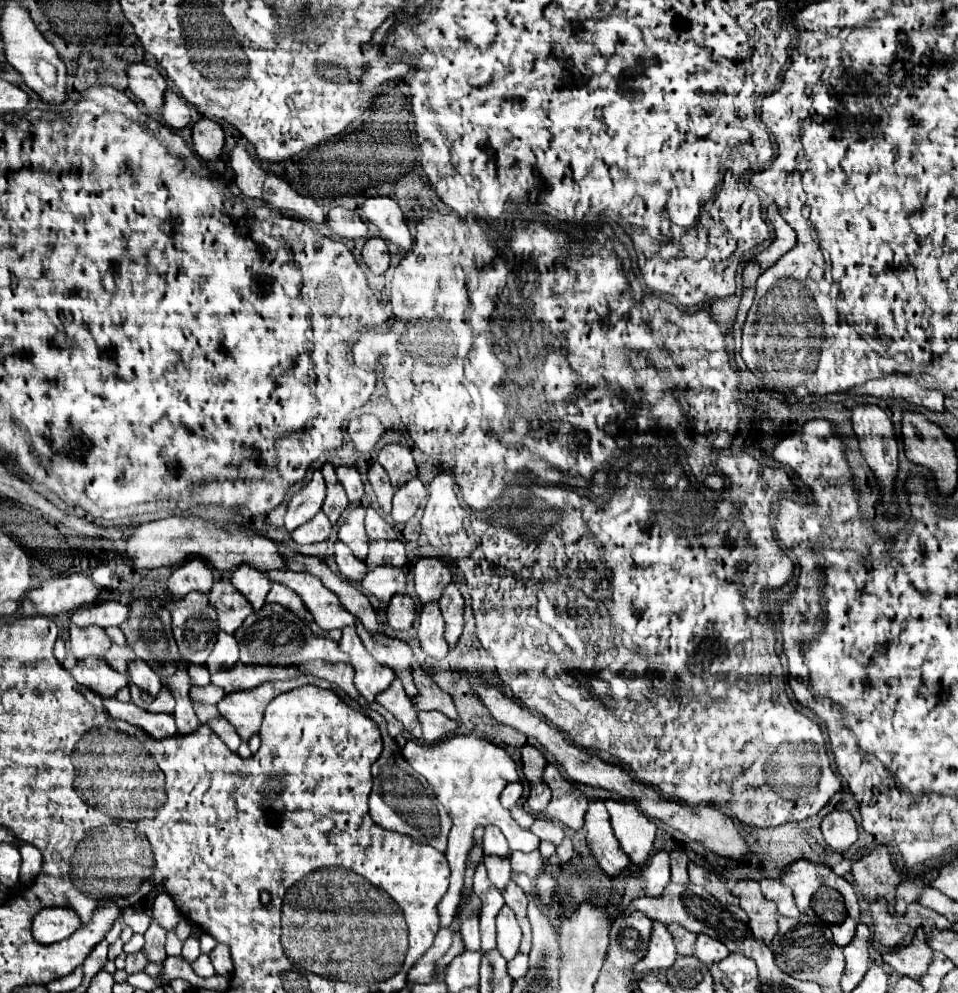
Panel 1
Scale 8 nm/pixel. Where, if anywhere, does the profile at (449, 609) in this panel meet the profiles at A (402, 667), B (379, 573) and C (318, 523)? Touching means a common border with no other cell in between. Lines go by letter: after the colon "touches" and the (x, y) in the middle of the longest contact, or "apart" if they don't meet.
A: apart
B: apart
C: apart

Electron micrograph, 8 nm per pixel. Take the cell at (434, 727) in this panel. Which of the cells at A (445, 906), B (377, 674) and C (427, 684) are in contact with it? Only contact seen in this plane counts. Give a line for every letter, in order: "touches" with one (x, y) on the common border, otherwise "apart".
A: touches (437, 741)
B: apart
C: touches (440, 712)

